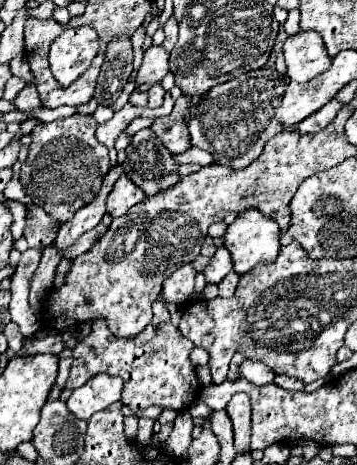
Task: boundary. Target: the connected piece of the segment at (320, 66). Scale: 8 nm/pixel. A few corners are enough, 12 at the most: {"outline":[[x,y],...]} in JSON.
{"outline":[[299,32],[283,44],[287,74],[309,82],[331,66],[323,40]]}

